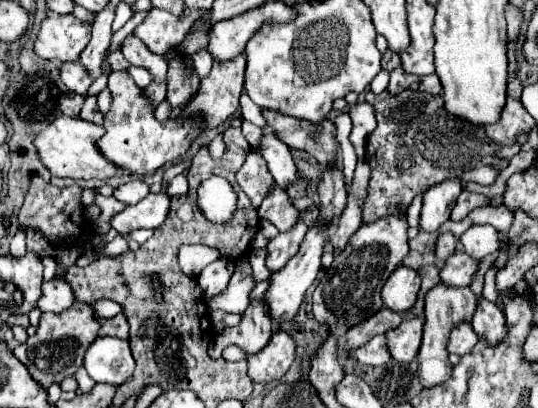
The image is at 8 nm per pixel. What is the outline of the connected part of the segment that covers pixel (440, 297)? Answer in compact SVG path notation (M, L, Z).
M436 285L434 289L428 291L426 295L426 307L424 307L424 317L426 317L426 325L424 325L424 339L422 339L422 347L418 353L418 379L422 383L422 387L436 387L444 381L450 379L452 373L452 363L448 361L448 337L450 331L472 317L474 309L476 309L478 297L468 289L468 287L446 287L446 285Z

